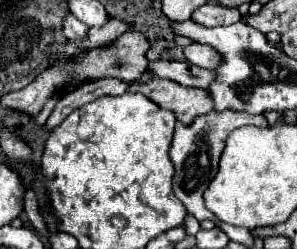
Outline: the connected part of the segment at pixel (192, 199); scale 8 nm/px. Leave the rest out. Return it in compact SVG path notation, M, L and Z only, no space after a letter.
M211 110L209 114L195 118L189 126L183 126L181 122L175 124L173 144L171 144L171 150L169 150L169 158L171 158L173 168L175 168L175 174L173 174L173 192L183 202L185 210L189 214L193 214L199 222L201 220L213 220L213 222L217 220L205 208L203 192L205 192L205 188L209 186L209 182L217 174L219 156L221 156L221 152L225 148L225 138L235 128L241 128L241 126L259 126L259 128L265 128L267 126L267 120L265 120L265 116L235 114L231 110L225 110L225 114L217 114L215 110Z

